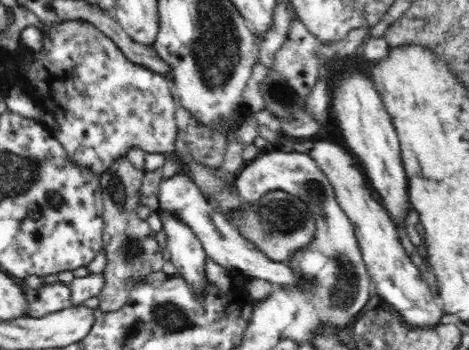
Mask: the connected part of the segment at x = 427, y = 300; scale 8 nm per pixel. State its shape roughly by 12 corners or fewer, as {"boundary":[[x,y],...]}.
{"boundary":[[319,136],[297,140],[353,224],[384,306],[439,325],[442,299],[411,261],[358,159]]}

